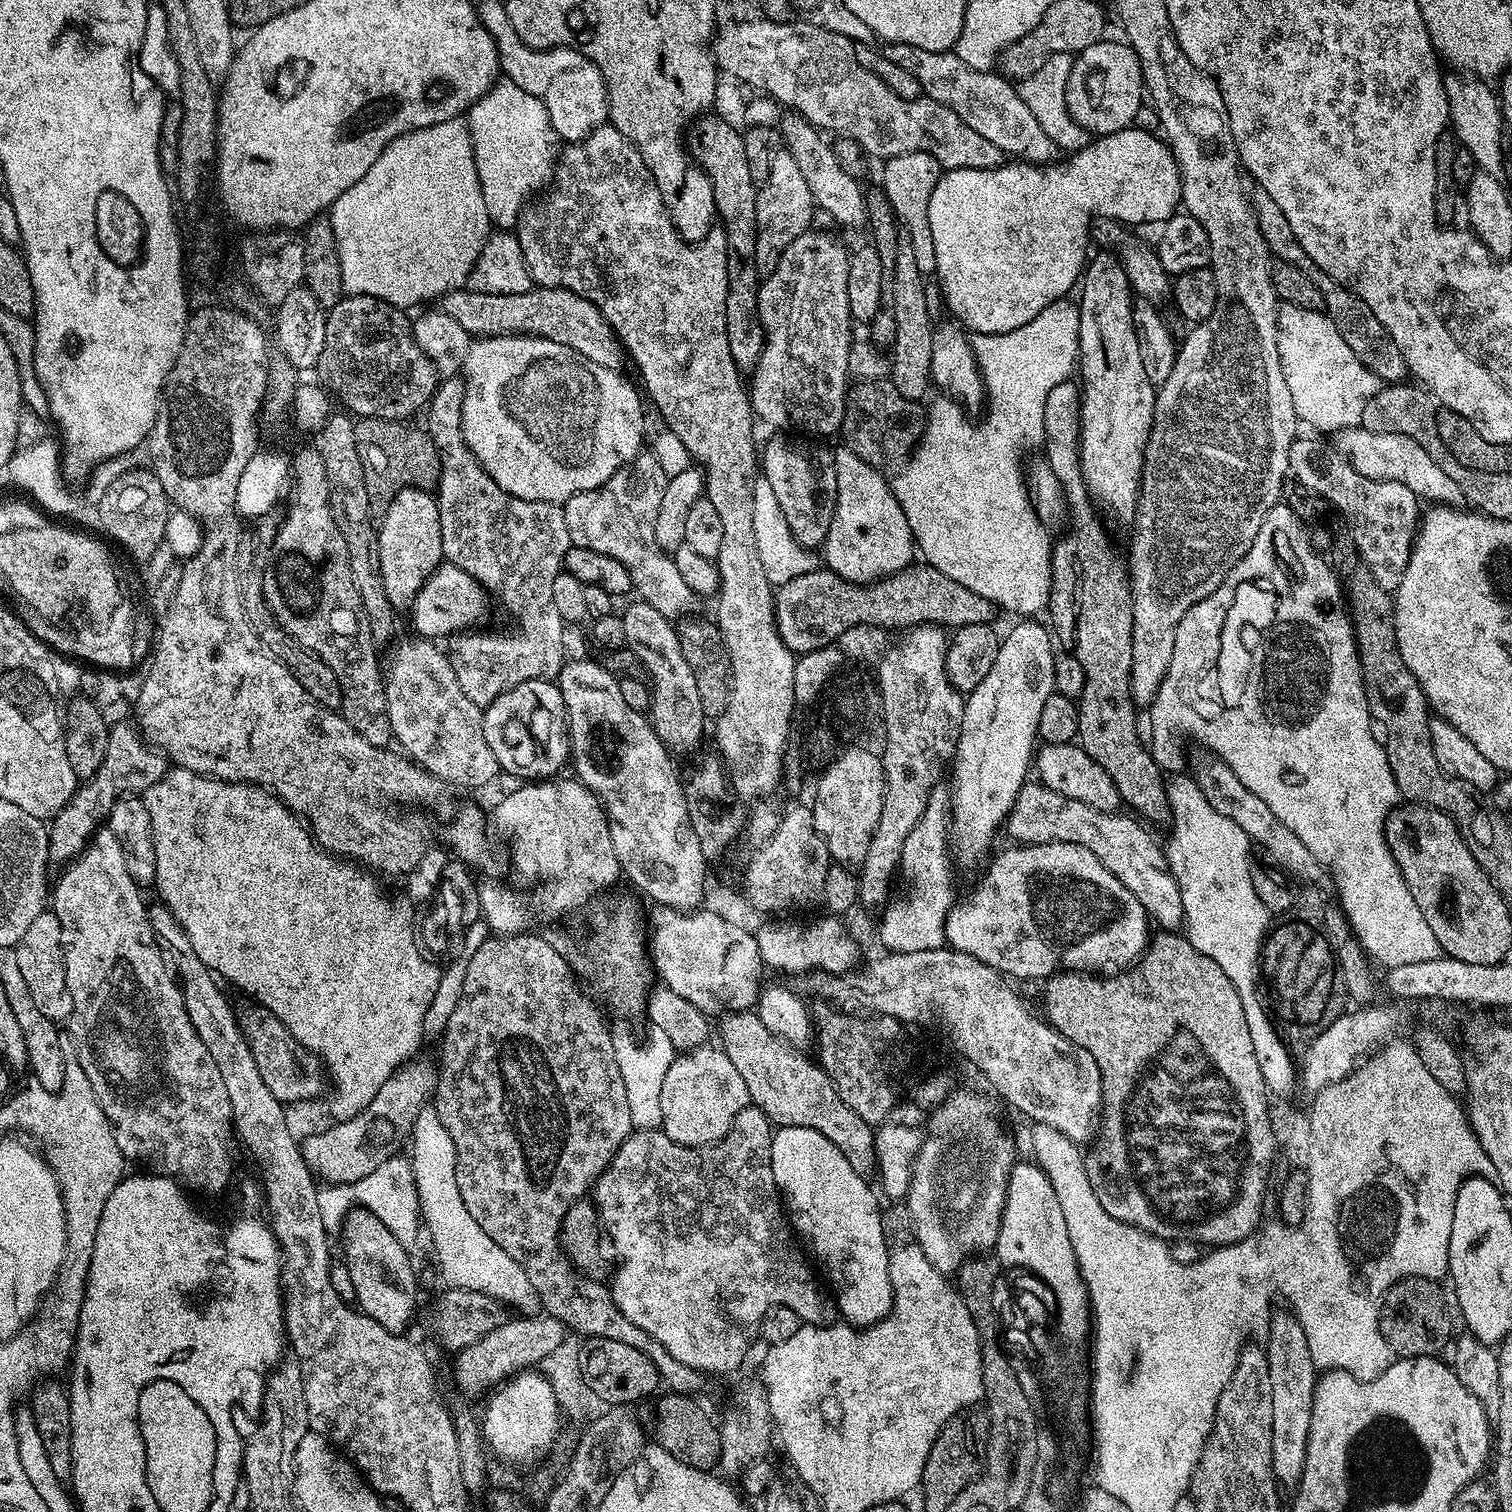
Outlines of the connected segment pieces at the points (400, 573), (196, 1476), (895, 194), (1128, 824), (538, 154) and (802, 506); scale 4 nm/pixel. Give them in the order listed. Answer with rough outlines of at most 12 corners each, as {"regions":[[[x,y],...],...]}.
{"regions":[[[402,490],[379,520],[386,598],[411,609],[444,560],[437,497]],[[182,1386],[144,1392],[148,1484],[166,1510],[212,1500],[216,1435]],[[925,152],[889,156],[882,187],[910,234],[920,272],[935,273],[930,194],[941,166]],[[1020,789],[1006,829],[1020,846],[1090,850],[1161,929],[1186,909],[1168,857],[1138,821]],[[505,79],[466,113],[489,221],[554,176],[546,106]],[[776,434],[760,468],[795,540],[823,545],[835,453]]]}

